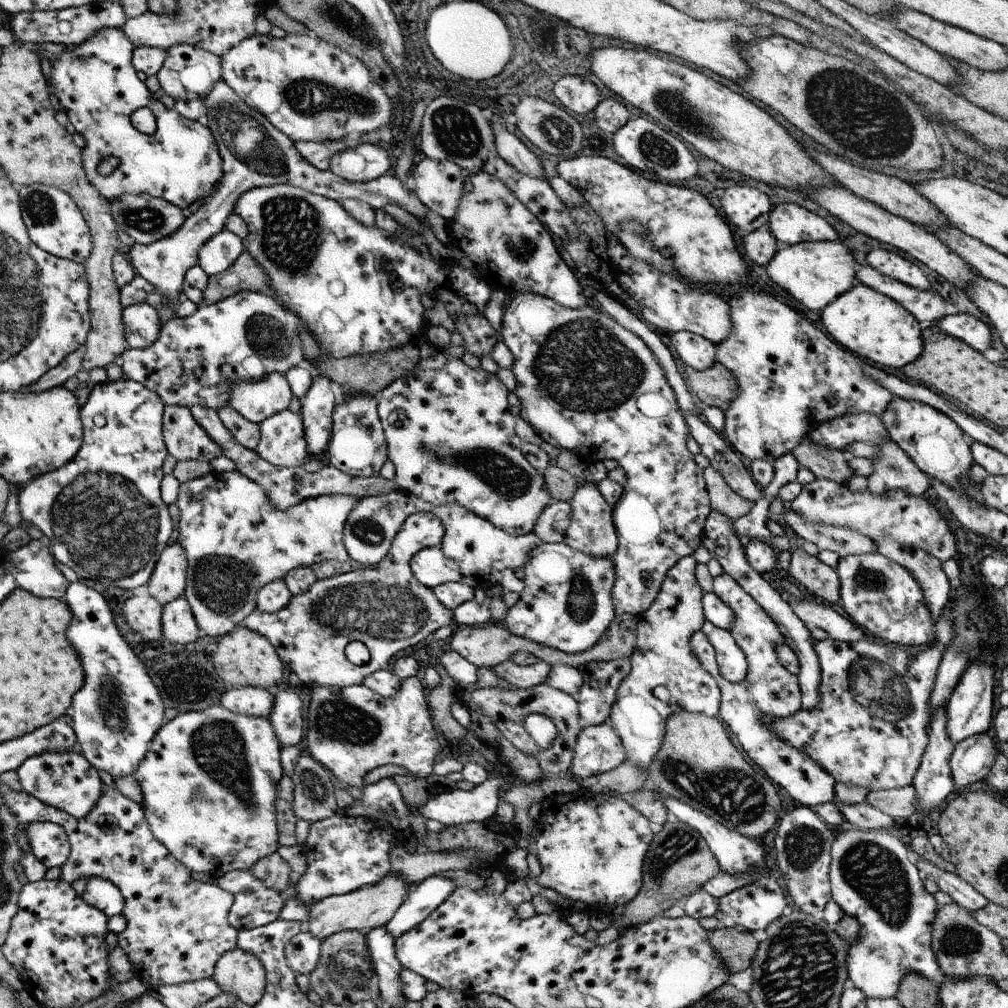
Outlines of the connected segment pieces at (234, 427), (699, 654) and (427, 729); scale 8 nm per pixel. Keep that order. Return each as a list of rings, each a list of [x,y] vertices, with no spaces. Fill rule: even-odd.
[[[230,405],[225,406],[222,410],[218,410],[217,413],[236,442],[240,442],[242,446],[250,450],[255,450],[261,439],[258,423],[246,420],[242,414]]]
[[[726,572],[714,578],[713,594],[718,596],[733,611],[733,626],[728,630],[736,645],[741,649],[747,661],[747,674],[740,683],[730,683],[719,672],[715,660],[715,651],[706,634],[697,631],[690,640],[694,655],[717,683],[721,693],[719,719],[728,724],[730,732],[743,746],[748,758],[756,764],[774,784],[786,788],[796,804],[810,807],[828,804],[834,801],[837,783],[818,762],[814,762],[806,752],[790,746],[786,740],[776,738],[776,734],[762,722],[762,716],[788,718],[802,708],[801,691],[796,675],[791,674],[779,662],[775,652],[779,645],[785,644],[785,637],[776,622],[747,594],[734,578]]]
[[[421,676],[408,677],[402,681],[402,686],[394,698],[384,698],[381,694],[370,690],[364,683],[343,688],[337,686],[311,688],[310,704],[308,706],[308,752],[320,764],[332,771],[339,785],[364,788],[364,778],[375,768],[384,764],[404,766],[414,777],[426,779],[433,773],[435,758],[443,752],[445,743],[435,728],[427,702],[427,691]]]

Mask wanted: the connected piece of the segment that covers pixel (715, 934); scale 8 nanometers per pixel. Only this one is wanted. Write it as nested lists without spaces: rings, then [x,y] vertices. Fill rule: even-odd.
[[[719,927],[708,931],[708,938],[731,974],[742,972],[752,964],[759,945],[752,932],[737,927]]]

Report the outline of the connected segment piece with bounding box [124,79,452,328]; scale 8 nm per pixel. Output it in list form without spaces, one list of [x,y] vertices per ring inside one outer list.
[[[223,79],[214,84],[214,88],[202,98],[206,104],[206,112],[209,124],[213,131],[217,146],[220,148],[222,158],[222,170],[225,177],[219,183],[217,192],[212,197],[206,198],[199,210],[185,218],[184,224],[170,236],[152,242],[152,244],[138,244],[124,249],[130,259],[130,264],[135,272],[148,280],[162,296],[164,302],[158,308],[162,328],[164,324],[174,316],[176,300],[183,294],[183,280],[186,272],[197,264],[198,250],[204,246],[216,233],[225,228],[226,220],[234,210],[234,204],[242,194],[248,193],[260,186],[292,185],[303,188],[311,193],[334,199],[340,202],[346,199],[361,200],[369,204],[373,209],[382,209],[386,204],[396,204],[410,212],[420,223],[424,222],[434,232],[436,238],[442,243],[450,242],[450,221],[442,218],[440,214],[434,214],[416,194],[410,186],[403,184],[396,176],[382,175],[376,181],[353,183],[345,178],[340,178],[333,171],[318,170],[305,156],[297,150],[293,139],[266,118],[262,111],[256,110],[237,91],[229,86]]]

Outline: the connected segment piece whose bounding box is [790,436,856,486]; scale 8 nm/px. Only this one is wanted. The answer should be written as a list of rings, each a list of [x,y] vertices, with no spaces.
[[[809,436],[790,452],[800,468],[809,469],[816,479],[825,479],[848,486],[854,476],[844,452],[832,451],[810,443]]]

